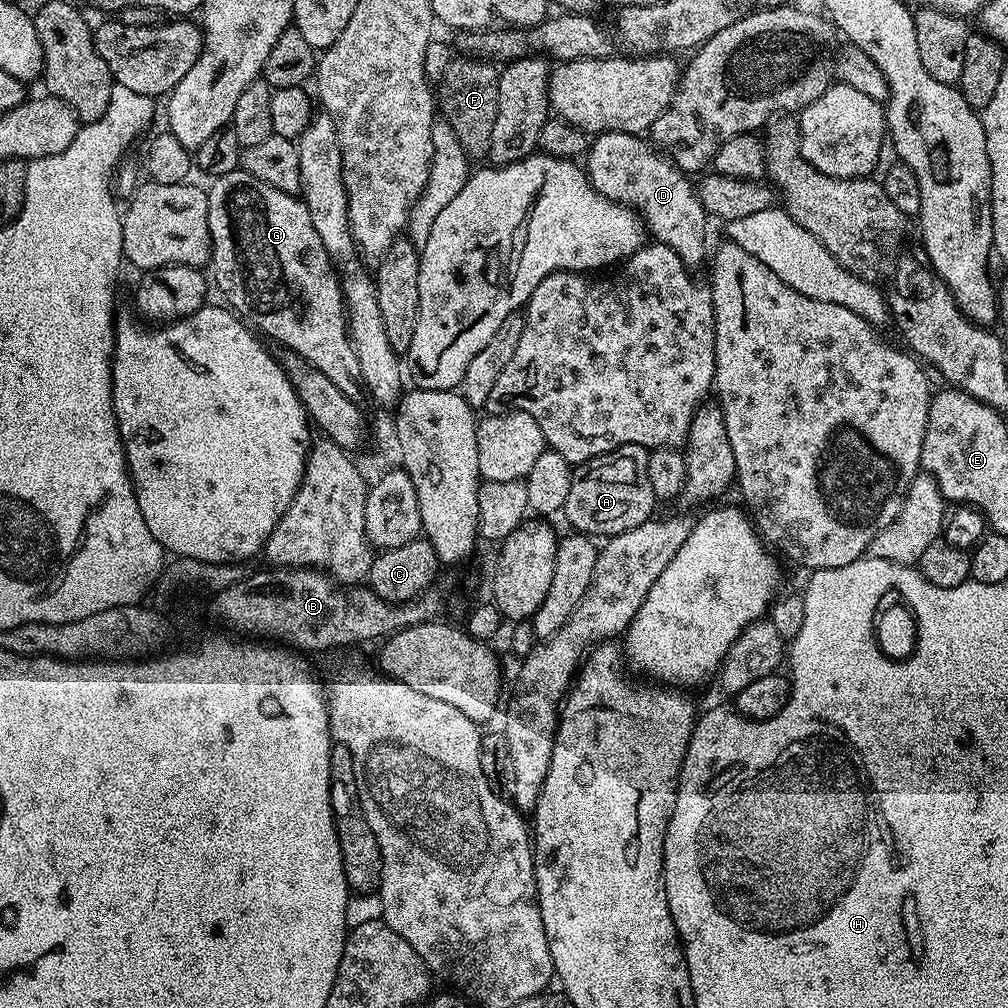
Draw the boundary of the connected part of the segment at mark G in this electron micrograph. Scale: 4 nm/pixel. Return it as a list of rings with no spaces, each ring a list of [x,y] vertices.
[[[242,170],[217,176],[211,181],[211,184],[212,188],[209,187],[207,189],[208,229],[212,239],[212,258],[210,261],[212,272],[210,271],[210,280],[214,285],[215,291],[217,288],[228,299],[226,301],[227,307],[235,312],[237,316],[247,318],[249,321],[256,320],[257,325],[255,324],[255,327],[257,329],[260,327],[261,330],[259,329],[259,331],[265,337],[268,335],[272,340],[281,340],[288,347],[287,351],[289,353],[301,356],[301,358],[307,360],[312,367],[318,369],[322,374],[326,374],[326,378],[330,378],[330,382],[334,382],[334,386],[338,386],[338,390],[342,390],[342,394],[346,394],[351,400],[359,401],[361,399],[360,395],[365,395],[366,389],[360,379],[358,354],[352,345],[350,325],[342,295],[342,284],[338,279],[337,273],[336,276],[332,273],[333,261],[329,257],[326,246],[322,246],[322,238],[318,238],[318,230],[314,230],[314,222],[310,222],[310,210],[304,205],[303,199],[299,195],[291,196],[286,194],[282,190],[278,190],[274,186],[270,186]]]

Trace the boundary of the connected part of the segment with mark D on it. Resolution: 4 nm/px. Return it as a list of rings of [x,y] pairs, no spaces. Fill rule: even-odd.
[[[601,132],[591,141],[586,153],[587,160],[588,181],[592,183],[599,196],[605,196],[613,202],[627,204],[643,220],[651,239],[655,243],[670,246],[670,250],[674,250],[674,254],[678,254],[678,258],[682,258],[684,264],[689,266],[700,264],[704,260],[704,255],[706,255],[706,260],[709,255],[708,223],[710,223],[710,217],[702,206],[697,185],[693,181],[691,184],[688,181],[691,180],[689,173],[681,172],[667,156],[658,151],[655,144],[635,132]]]

